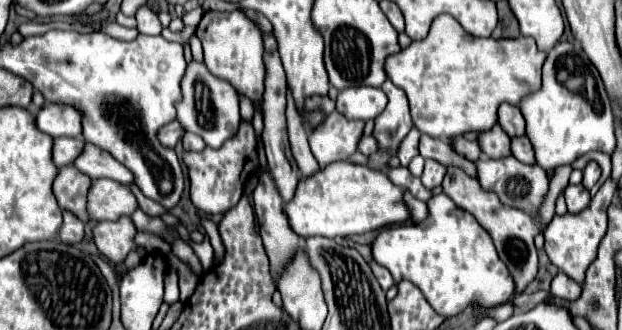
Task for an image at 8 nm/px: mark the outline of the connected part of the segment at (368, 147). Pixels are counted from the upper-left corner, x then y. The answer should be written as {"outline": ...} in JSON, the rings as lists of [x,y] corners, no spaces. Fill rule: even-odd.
{"outline":[[[365,126],[363,140],[361,140],[361,144],[359,144],[359,152],[367,154],[367,156],[371,156],[371,154],[375,154],[377,150],[379,150],[379,144],[377,144],[377,140],[375,140],[375,136],[373,136],[371,128],[369,128],[369,126]]]}

